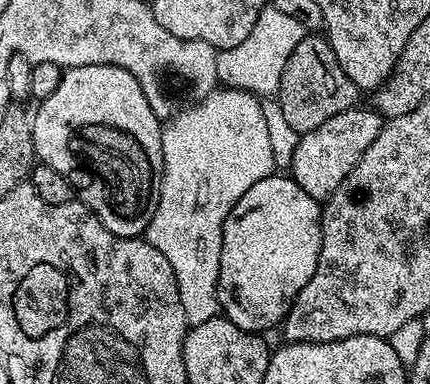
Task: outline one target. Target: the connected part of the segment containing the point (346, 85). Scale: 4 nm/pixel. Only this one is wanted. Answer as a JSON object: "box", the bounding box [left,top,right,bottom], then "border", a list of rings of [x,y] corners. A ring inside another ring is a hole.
{"box":[275,34,359,133],"border":[[[307,34],[299,46],[291,50],[291,58],[287,58],[287,66],[283,66],[283,78],[275,93],[286,121],[299,133],[315,130],[315,126],[323,126],[327,118],[335,118],[335,114],[354,107],[358,103],[357,96],[359,90],[351,78],[343,74],[335,50],[331,50],[328,40],[321,34]]]}

